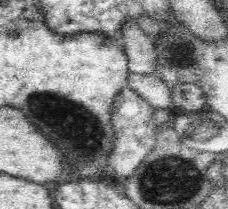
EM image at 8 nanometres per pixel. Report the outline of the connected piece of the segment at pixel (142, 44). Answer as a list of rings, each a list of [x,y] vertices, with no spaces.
[[[127,17],[121,25],[121,40],[123,51],[127,56],[130,73],[155,74],[155,46],[153,39],[145,34],[135,21],[137,17]]]

